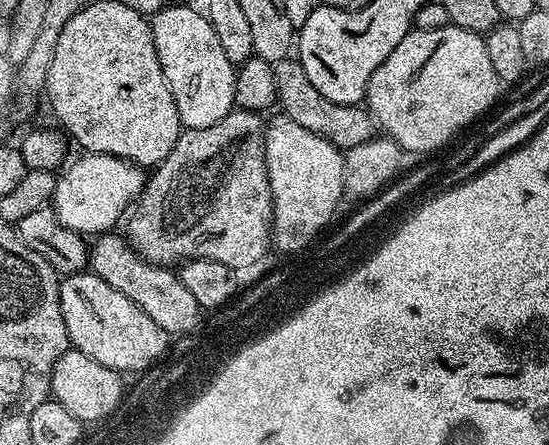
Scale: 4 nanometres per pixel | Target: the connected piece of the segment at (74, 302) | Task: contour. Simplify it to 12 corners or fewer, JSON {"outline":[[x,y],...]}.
{"outline":[[96,273],[67,274],[71,348],[121,375],[169,352],[138,303]]}

